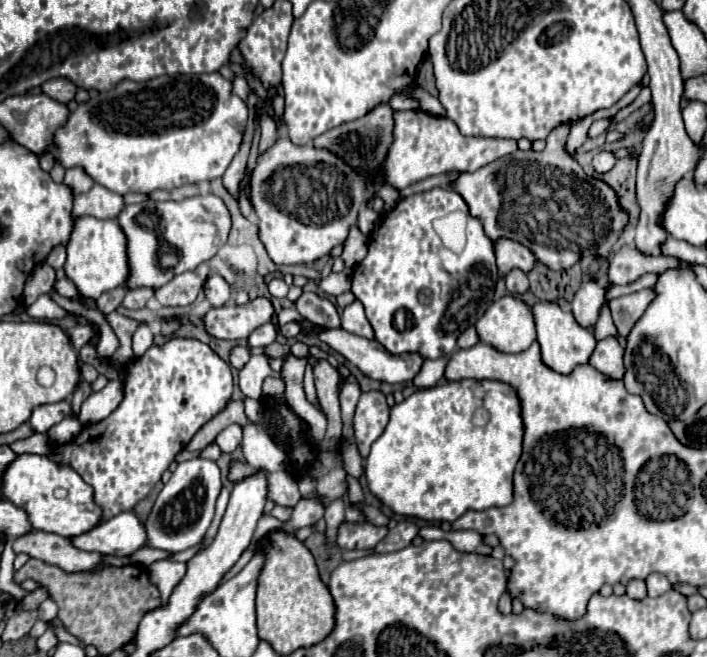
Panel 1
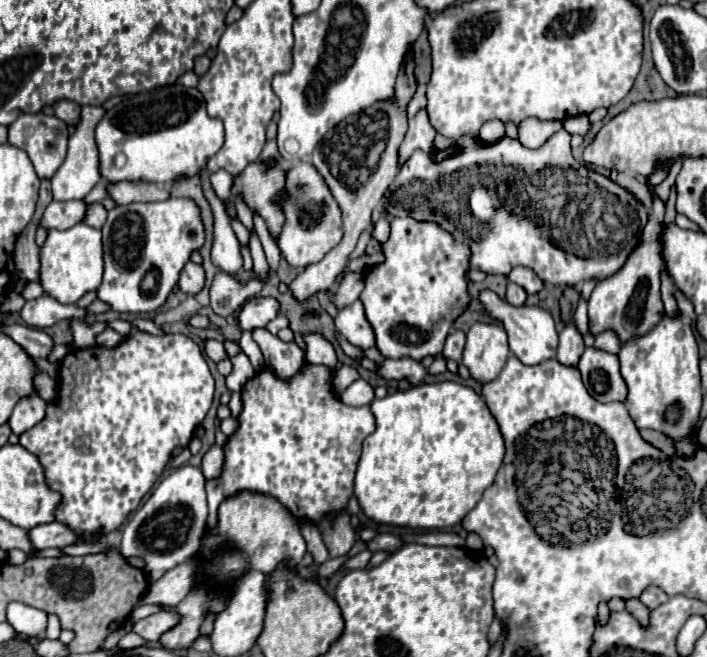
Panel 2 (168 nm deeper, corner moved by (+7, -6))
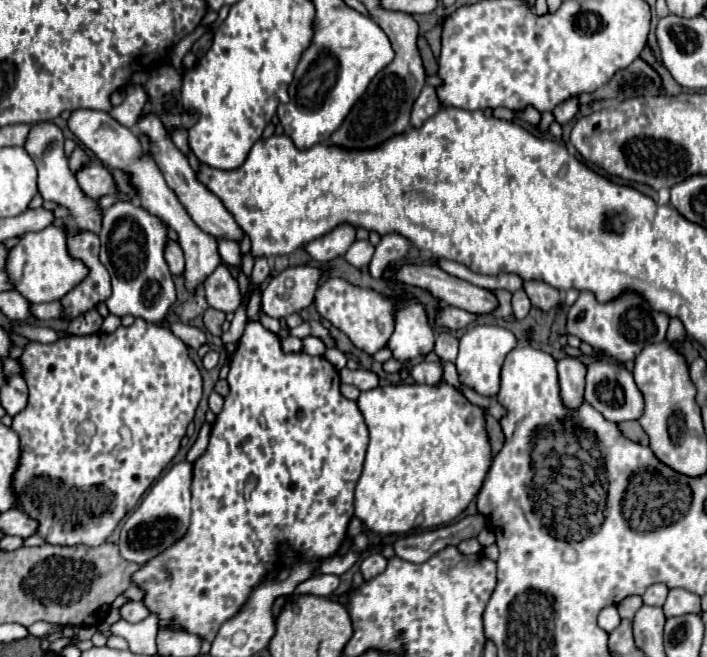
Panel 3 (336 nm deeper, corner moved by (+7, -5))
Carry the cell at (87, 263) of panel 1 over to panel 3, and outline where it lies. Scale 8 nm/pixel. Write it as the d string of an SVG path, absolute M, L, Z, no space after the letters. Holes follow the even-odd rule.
M48 226L40 232L24 234L20 244L10 250L6 270L14 280L14 290L18 290L26 300L32 304L40 302L54 302L62 300L70 290L74 290L88 274L88 266L80 260L70 256L68 250L68 228Z

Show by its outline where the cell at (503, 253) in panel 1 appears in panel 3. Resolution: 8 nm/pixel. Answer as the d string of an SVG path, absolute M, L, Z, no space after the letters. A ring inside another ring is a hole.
M524 280L524 290L526 290L530 302L544 312L548 312L560 304L560 292L552 286L548 286L546 282Z

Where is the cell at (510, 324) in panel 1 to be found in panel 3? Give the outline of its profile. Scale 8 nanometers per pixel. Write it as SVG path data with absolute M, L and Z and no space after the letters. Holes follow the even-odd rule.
M474 326L460 338L460 352L456 358L456 368L460 374L460 382L472 386L482 396L494 396L500 388L500 368L506 354L516 348L516 336L500 326Z

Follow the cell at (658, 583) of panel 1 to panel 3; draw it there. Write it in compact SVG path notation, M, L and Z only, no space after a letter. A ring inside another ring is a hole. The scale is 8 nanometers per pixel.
M652 584L652 586L644 592L642 600L644 600L644 604L648 604L648 606L662 606L664 600L666 600L666 596L668 596L668 588L664 588L664 584Z

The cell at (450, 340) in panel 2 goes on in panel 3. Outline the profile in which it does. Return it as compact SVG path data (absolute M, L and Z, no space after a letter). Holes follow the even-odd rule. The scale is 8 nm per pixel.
M440 332L436 334L436 348L434 352L440 356L442 362L450 360L454 362L458 356L458 338L454 338L450 332Z

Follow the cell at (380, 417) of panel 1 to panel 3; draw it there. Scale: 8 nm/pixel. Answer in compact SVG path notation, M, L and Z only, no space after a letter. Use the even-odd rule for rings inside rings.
M248 322L246 330L238 342L236 356L232 360L230 372L228 372L228 384L230 384L230 394L224 398L224 408L218 414L212 434L210 434L210 444L208 450L194 462L194 480L192 480L192 522L188 528L188 536L184 540L178 540L168 548L168 552L162 552L152 560L152 564L144 564L134 576L134 584L142 586L146 592L144 604L148 610L156 612L160 618L160 628L164 624L176 624L176 628L188 628L188 632L196 632L200 638L214 640L218 628L232 618L240 606L246 602L250 592L264 580L264 576L276 568L280 568L280 544L288 544L294 552L300 554L302 560L324 560L330 558L338 552L346 538L346 528L350 518L354 516L354 488L356 482L362 474L362 464L364 464L364 454L368 446L368 428L364 422L364 416L354 400L348 400L340 394L341 380L338 370L326 360L326 358L316 358L306 352L298 354L284 354L280 348L280 338L266 330L260 322ZM260 418L266 420L266 424L260 424Z

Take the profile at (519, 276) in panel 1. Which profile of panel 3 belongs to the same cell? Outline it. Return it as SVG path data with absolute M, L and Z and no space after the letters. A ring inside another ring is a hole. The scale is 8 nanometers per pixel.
M516 290L512 294L512 310L514 310L514 316L516 318L524 318L528 314L530 306L532 304L530 304L530 300L528 300L528 296L526 296L524 290Z

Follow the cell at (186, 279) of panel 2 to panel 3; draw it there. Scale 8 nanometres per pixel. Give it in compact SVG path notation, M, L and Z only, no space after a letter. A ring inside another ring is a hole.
M168 242L166 248L166 260L168 260L168 268L174 276L182 276L184 274L184 252L176 242Z

